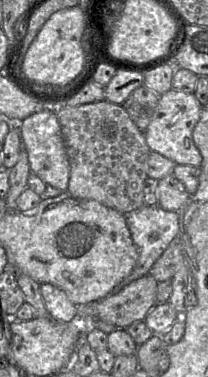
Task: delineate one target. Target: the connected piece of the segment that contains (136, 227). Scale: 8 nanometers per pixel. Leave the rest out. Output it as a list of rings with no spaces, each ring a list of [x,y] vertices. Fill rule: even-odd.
[[[144,205],[124,215],[139,257],[130,274],[112,292],[148,274],[179,233],[179,212],[165,210],[159,205]]]

